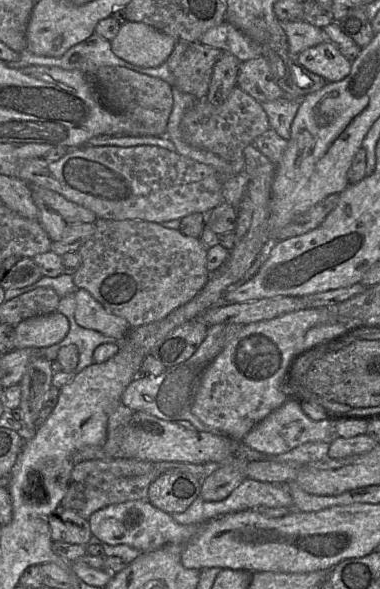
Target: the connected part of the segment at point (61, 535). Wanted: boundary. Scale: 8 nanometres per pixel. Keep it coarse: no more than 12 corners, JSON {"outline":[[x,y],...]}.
{"outline":[[60,505],[49,525],[53,542],[89,544],[89,521]]}

